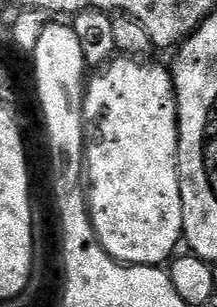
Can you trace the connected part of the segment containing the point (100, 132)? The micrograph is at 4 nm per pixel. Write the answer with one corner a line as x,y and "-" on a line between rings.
114,58
104,65
105,68
97,77
88,81
85,89
85,122
91,126
85,145
85,171
87,173
87,199
89,217
93,223
95,234
103,246
103,250
120,264
147,264
161,266
178,251
177,243
183,240
183,202
179,190
179,174
177,173
177,92
173,89
173,73
161,64
145,64
141,58

